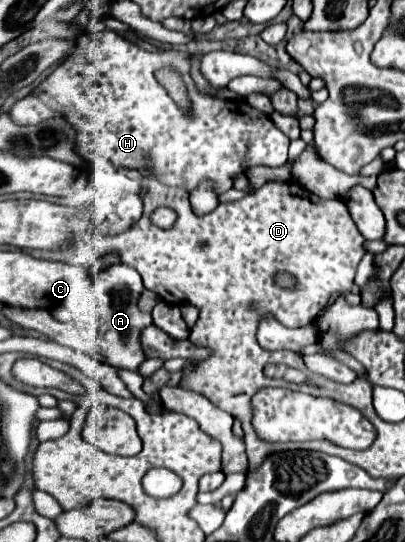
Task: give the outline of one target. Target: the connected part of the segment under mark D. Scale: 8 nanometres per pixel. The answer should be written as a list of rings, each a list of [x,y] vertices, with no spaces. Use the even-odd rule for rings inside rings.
[[[121,178],[119,188],[137,192],[143,198],[143,216],[121,234],[97,236],[95,260],[115,254],[119,264],[127,264],[141,274],[147,290],[153,290],[171,304],[189,302],[199,308],[199,322],[191,330],[189,340],[209,346],[213,356],[205,362],[189,360],[189,370],[183,370],[181,382],[211,396],[215,406],[241,420],[251,468],[263,462],[269,452],[301,449],[297,443],[270,444],[259,436],[247,436],[247,402],[261,388],[309,392],[309,386],[271,380],[263,374],[263,368],[271,362],[293,366],[293,352],[263,350],[255,340],[255,332],[263,316],[275,316],[287,328],[307,326],[333,294],[345,294],[353,288],[353,274],[357,262],[361,262],[359,254],[365,254],[365,238],[353,226],[345,202],[323,200],[313,194],[305,196],[289,182],[267,182],[253,196],[219,204],[207,216],[195,216],[189,194],[149,180],[145,180],[145,186],[147,192],[141,194],[139,182]],[[159,206],[171,208],[177,214],[171,228],[159,228],[151,222],[151,214]],[[279,272],[293,274],[295,288],[277,286],[275,274]]]

